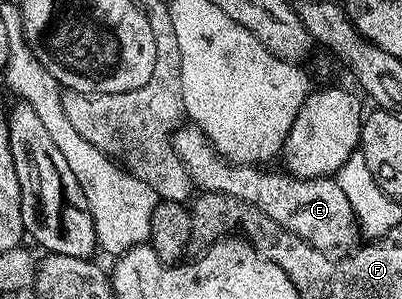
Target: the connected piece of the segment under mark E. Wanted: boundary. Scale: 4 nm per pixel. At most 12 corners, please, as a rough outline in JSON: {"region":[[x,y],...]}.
{"region":[[181,124],[172,150],[197,190],[234,195],[323,253],[357,248],[332,177],[233,165]]}

